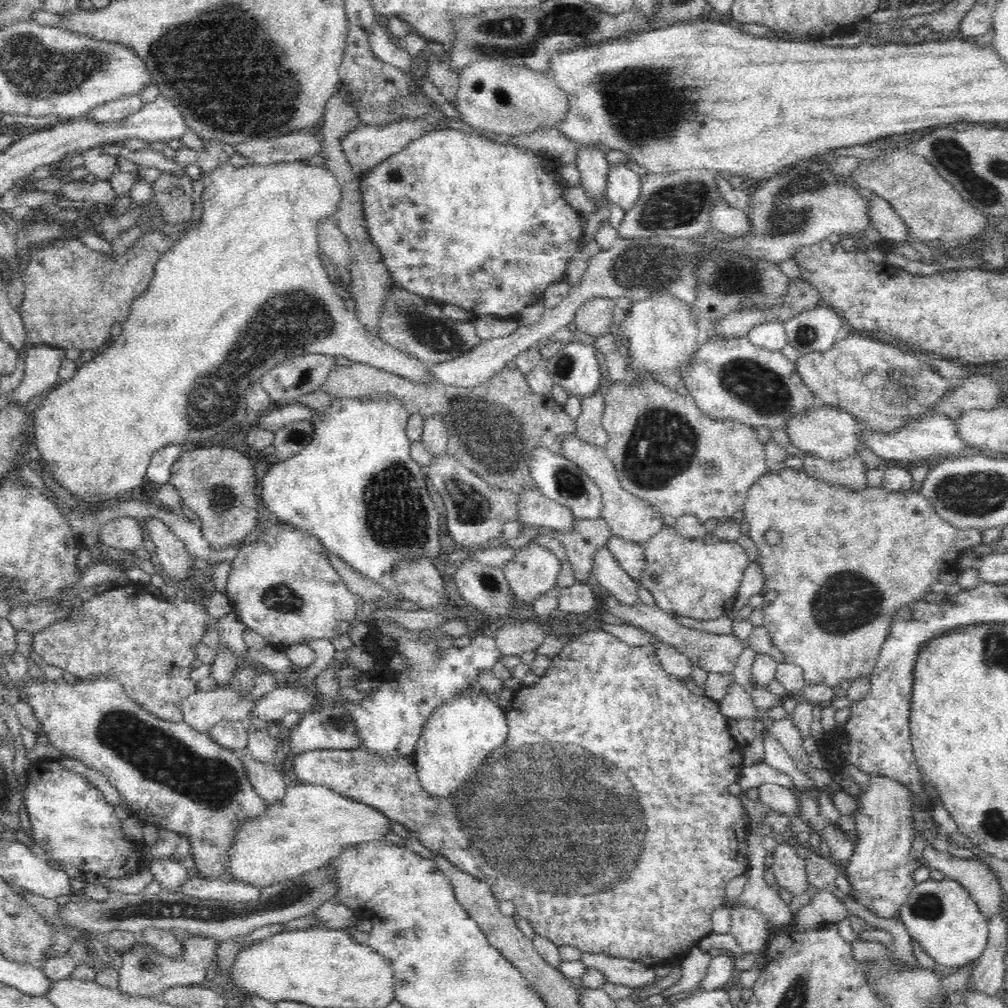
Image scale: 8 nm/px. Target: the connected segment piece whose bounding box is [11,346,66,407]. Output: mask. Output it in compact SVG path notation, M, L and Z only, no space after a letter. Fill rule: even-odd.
M31 347L25 360L25 373L21 386L14 390L11 398L18 405L30 404L31 398L46 395L55 388L59 371L66 356L52 347Z

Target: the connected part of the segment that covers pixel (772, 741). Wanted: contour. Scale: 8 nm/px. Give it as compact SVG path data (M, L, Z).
M763 732L765 756L764 761L772 768L788 774L793 779L793 788L799 790L812 790L816 785L812 783L812 779L806 777L806 773L802 773L794 762L790 753L782 746L782 743L772 736Z

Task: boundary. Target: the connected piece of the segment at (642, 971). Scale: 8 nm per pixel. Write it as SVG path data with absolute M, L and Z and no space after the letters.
M583 952L580 961L594 967L606 975L606 982L634 988L642 988L654 983L655 967L644 966L627 958L614 958L605 954Z

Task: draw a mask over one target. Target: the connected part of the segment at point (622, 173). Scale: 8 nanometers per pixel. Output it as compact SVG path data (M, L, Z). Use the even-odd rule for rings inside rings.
M612 157L606 182L607 198L610 204L620 205L625 212L632 210L640 196L642 183L641 177L628 169L624 163Z

